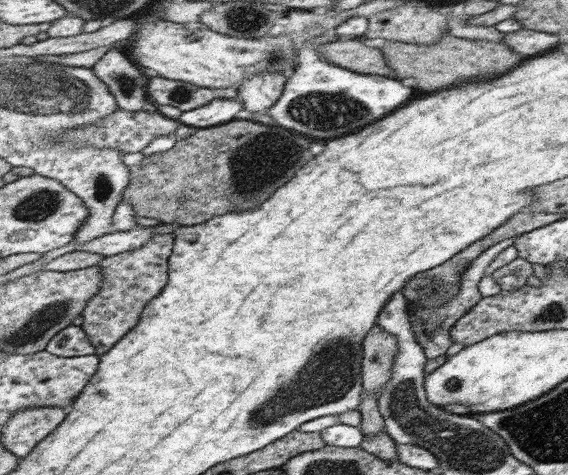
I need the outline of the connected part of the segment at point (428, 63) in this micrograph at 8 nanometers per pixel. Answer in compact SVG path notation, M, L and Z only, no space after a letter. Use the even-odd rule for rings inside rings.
M444 35L439 41L431 45L414 45L412 43L401 43L400 41L384 41L382 49L379 50L384 61L388 61L388 67L400 77L416 79L418 89L422 91L436 91L442 87L450 87L462 81L470 79L492 79L500 75L502 71L506 73L508 69L516 67L524 57L522 54L512 52L501 42L494 41L469 41Z

